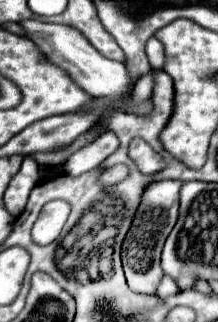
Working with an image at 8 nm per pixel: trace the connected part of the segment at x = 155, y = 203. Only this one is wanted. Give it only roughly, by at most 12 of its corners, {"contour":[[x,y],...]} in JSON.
{"contour":[[178,180],[154,182],[122,244],[130,290],[154,294]]}

